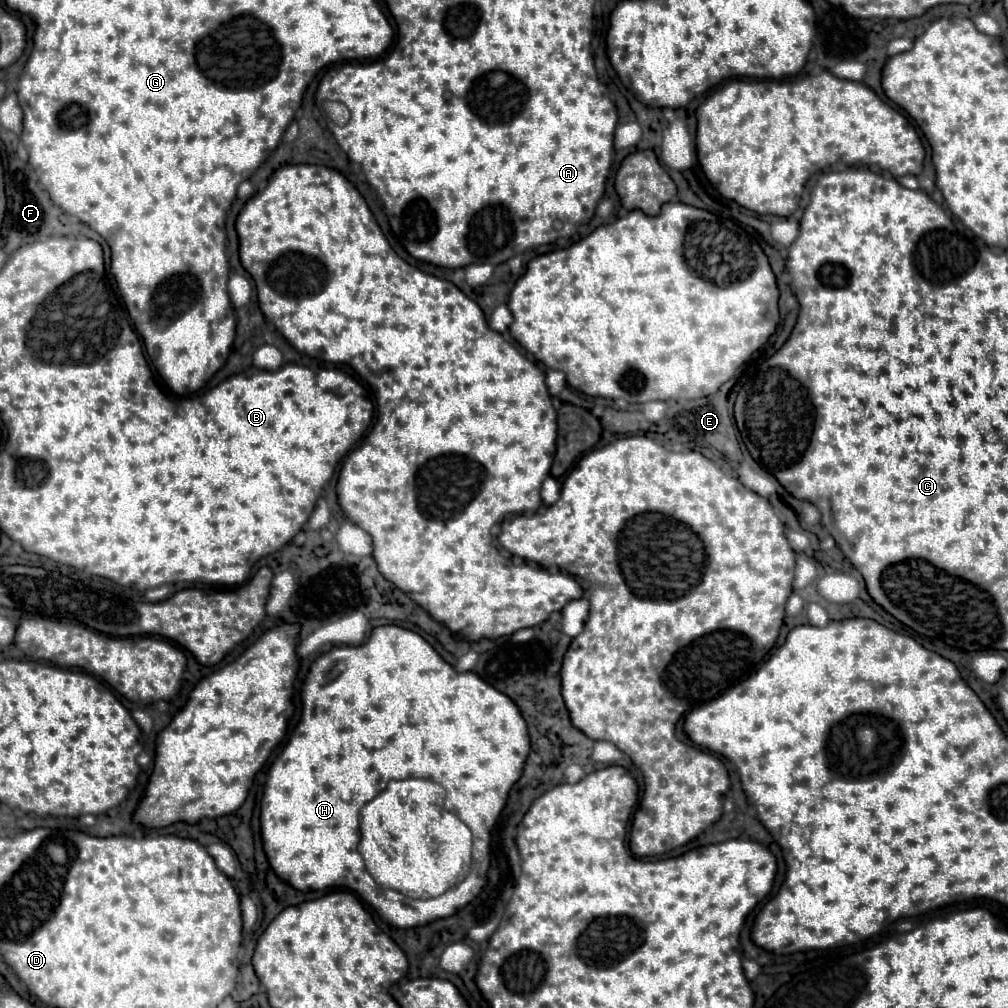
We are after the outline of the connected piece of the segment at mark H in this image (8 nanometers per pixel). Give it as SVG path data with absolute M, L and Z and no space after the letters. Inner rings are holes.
M377 626L373 628L369 640L361 646L333 646L329 652L321 654L309 668L305 682L301 686L301 722L299 726L291 732L281 756L275 760L275 764L269 770L269 778L265 782L265 790L263 790L263 800L261 800L261 836L263 836L263 850L265 856L271 864L271 868L275 870L275 874L285 880L287 884L291 884L297 890L303 888L331 888L331 886L339 886L339 888L347 888L353 890L353 882L355 882L355 894L361 896L369 906L373 906L385 922L397 926L397 928L413 928L413 926L423 926L427 922L433 922L437 918L447 918L451 914L455 914L459 908L463 908L465 904L469 904L485 886L487 882L487 870L489 870L489 842L491 842L491 828L497 822L497 816L501 814L501 808L505 806L505 796L509 794L509 788L517 782L517 776L521 776L521 768L525 764L525 756L529 754L529 736L527 736L527 728L525 728L525 720L523 716L517 712L517 706L513 704L513 700L509 700L505 694L497 692L491 684L485 684L485 680L481 680L477 674L473 672L453 672L453 668L443 662L443 658L417 634L411 630L405 630L401 626ZM405 778L431 778L433 782L441 784L447 792L447 808L451 812L455 812L473 832L473 870L461 884L453 886L451 890L447 890L445 894L437 896L437 898L429 898L429 900L409 900L405 896L401 896L399 892L393 892L393 896L381 896L383 888L379 888L371 878L369 872L363 866L363 858L357 852L359 846L359 810L373 800L373 796L377 796L377 792L385 790L385 784L389 780L405 780Z

